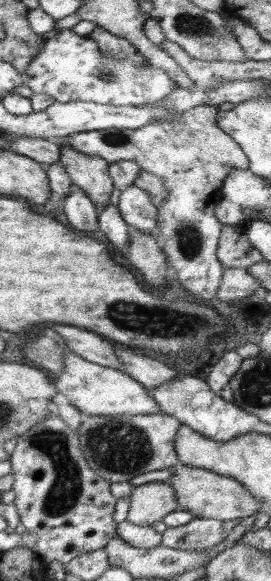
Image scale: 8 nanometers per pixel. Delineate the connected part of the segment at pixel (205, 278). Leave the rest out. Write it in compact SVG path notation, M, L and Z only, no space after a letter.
M199 104L181 114L179 119L171 123L147 123L137 129L109 128L99 131L87 131L63 136L57 143L71 144L73 148L87 155L99 156L109 163L117 161L135 161L140 169L159 177L165 185L167 198L161 202L157 210L157 233L162 236L164 246L162 251L166 263L177 272L181 287L193 297L208 302L216 295L224 273L224 266L216 255L221 236L222 223L215 217L214 209L219 202L221 187L231 168L247 168L249 161L241 146L219 126L217 115L221 111L217 104Z

